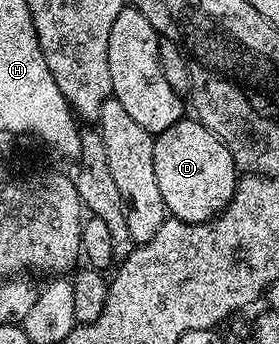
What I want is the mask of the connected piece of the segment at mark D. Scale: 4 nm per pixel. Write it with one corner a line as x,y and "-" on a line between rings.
184,116
180,118
177,124
173,124
169,128
165,128
165,132
154,135
155,143
153,144
153,172
157,172
157,188
161,188
161,200
165,200
167,212
170,217
179,218
182,222
210,222
226,208
233,200
233,192
237,181
237,167
233,156
229,152
229,148
223,139
218,138
213,132
209,132
209,128
205,128
194,117

